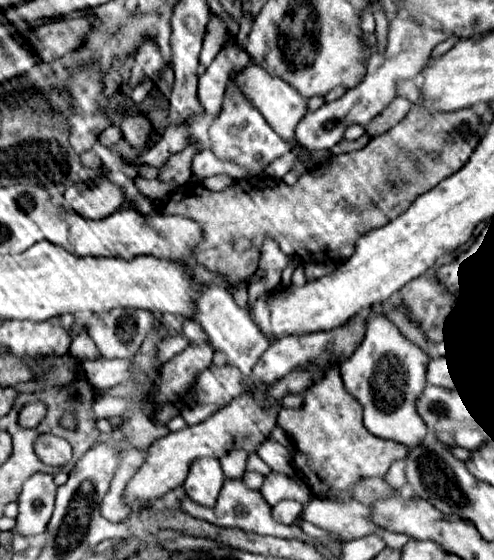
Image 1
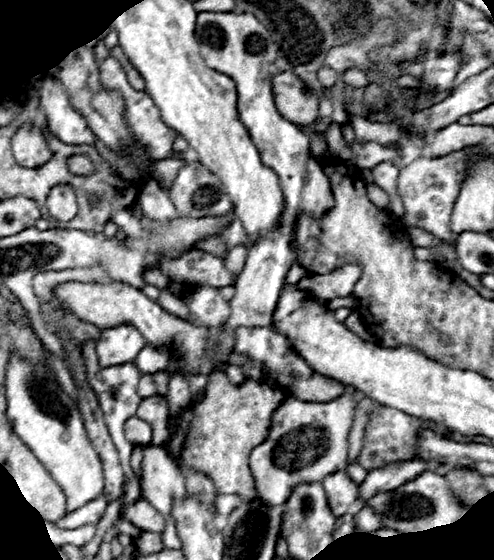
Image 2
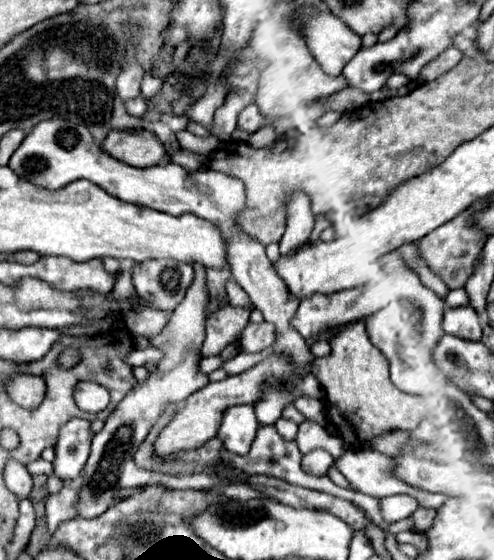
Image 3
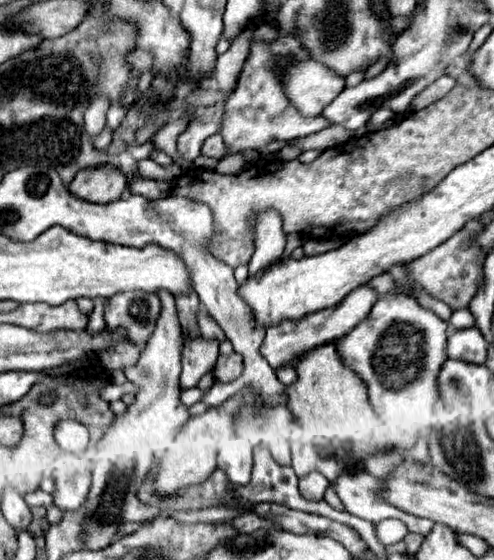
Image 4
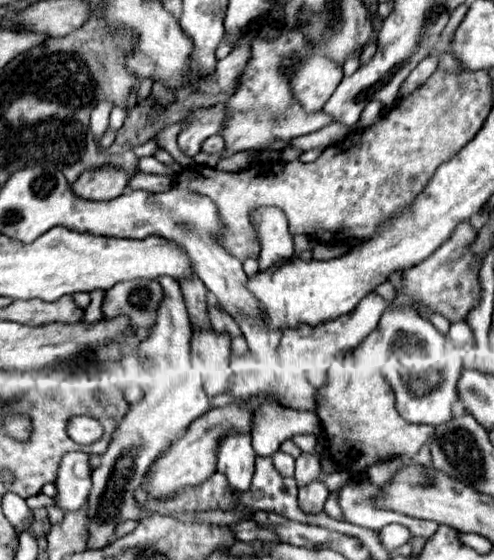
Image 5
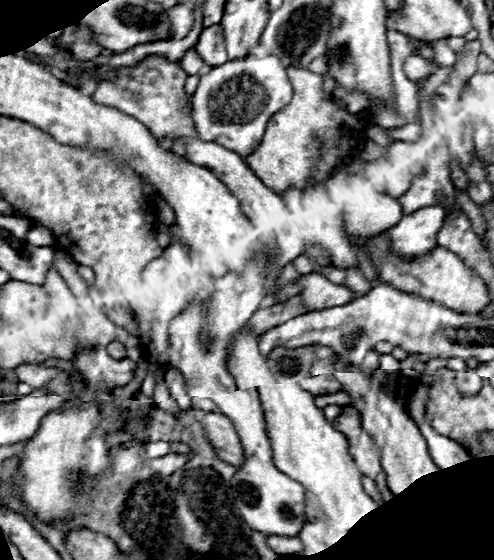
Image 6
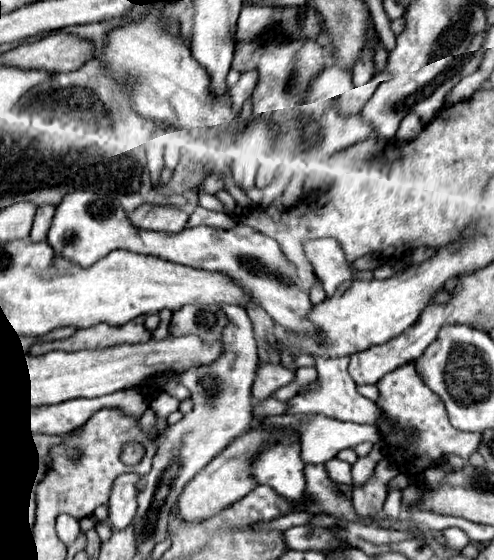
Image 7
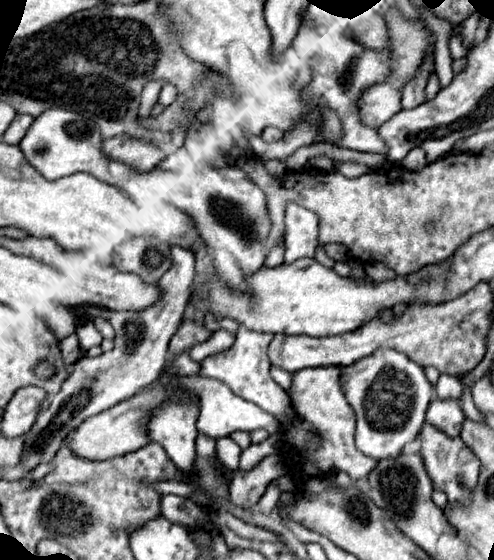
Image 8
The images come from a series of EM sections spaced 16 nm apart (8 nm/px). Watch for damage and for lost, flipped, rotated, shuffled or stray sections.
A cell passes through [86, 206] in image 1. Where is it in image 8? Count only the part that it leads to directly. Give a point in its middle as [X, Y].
[143, 157]

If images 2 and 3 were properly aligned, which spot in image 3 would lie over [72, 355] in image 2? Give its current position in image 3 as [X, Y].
[220, 472]

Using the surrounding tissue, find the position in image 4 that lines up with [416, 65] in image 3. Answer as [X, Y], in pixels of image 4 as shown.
[404, 97]

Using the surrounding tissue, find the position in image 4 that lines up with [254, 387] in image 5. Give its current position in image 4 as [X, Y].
[230, 391]

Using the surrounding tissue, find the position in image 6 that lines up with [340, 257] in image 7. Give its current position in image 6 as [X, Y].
[159, 263]

